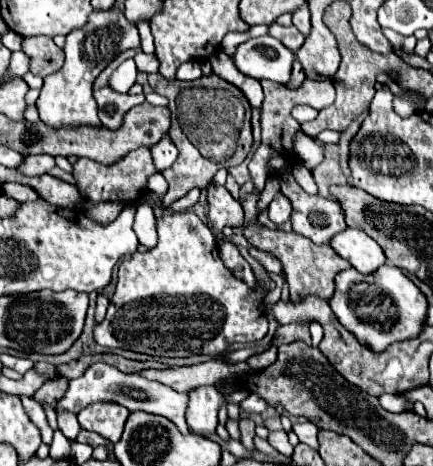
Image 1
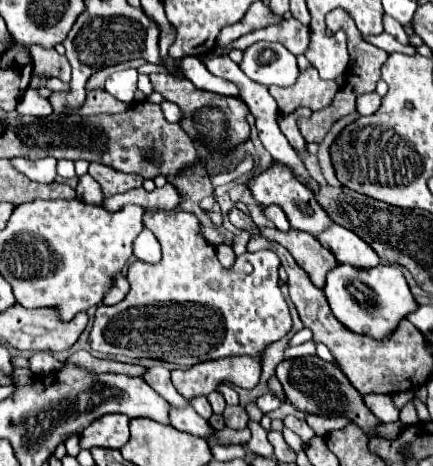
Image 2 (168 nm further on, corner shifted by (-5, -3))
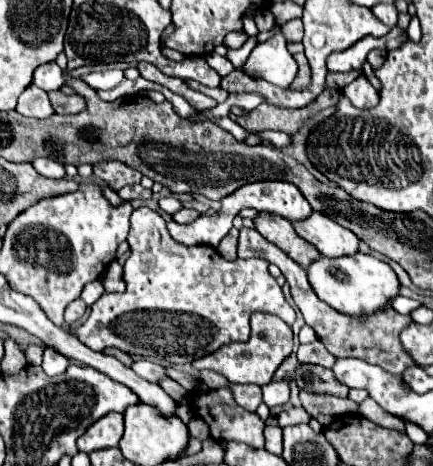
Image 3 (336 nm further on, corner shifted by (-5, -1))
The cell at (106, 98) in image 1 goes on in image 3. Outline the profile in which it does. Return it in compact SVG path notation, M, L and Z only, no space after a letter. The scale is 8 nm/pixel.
M60 90L56 92L48 92L50 102L54 106L54 112L58 114L78 114L82 110L86 110L86 98L78 96L78 94L64 94Z

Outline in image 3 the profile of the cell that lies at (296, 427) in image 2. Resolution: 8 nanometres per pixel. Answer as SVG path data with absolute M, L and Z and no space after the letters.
M288 408L288 410L282 410L278 414L278 424L282 428L284 426L292 426L292 424L308 424L310 418L312 416L304 408Z

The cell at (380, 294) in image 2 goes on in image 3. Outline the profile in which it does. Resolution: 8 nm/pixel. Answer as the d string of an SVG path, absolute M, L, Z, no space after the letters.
M368 254L320 258L308 268L308 280L320 300L330 304L340 314L352 318L370 318L380 310L388 308L390 302L400 294L400 282L396 272L384 262Z

